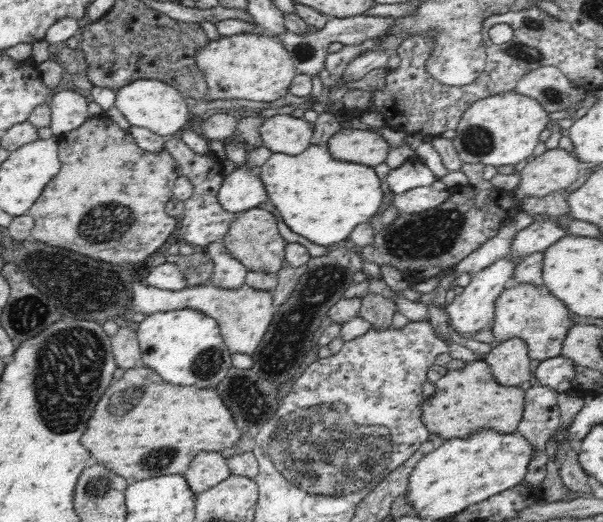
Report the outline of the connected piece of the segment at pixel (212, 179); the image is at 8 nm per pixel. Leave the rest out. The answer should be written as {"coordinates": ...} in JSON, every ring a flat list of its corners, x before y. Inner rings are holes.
{"coordinates":[[179,134,167,137,165,149,172,154,177,165,182,168,184,175,193,183,193,195,184,202,186,212,179,219,179,226,176,231,176,239,181,243,194,244,197,246,208,246,210,243,221,241,228,232,230,225,237,219,238,215,227,213,218,202,217,194,222,181,223,162,218,157,200,156,187,143,181,140]]}

